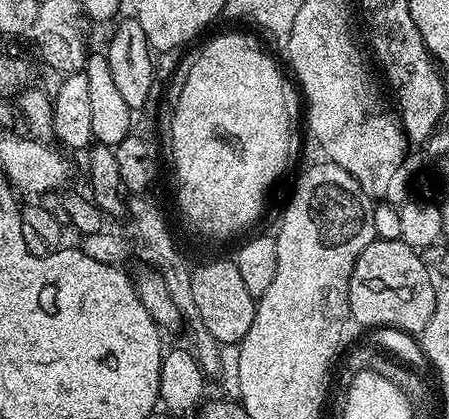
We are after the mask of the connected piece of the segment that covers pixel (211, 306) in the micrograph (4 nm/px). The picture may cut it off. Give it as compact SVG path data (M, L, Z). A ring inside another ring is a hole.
M233 259L210 260L207 264L193 265L191 271L193 301L200 310L200 318L207 327L208 333L218 341L219 345L237 346L252 330L256 297L248 294L248 286L240 279L240 270Z

